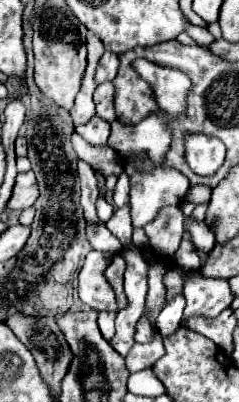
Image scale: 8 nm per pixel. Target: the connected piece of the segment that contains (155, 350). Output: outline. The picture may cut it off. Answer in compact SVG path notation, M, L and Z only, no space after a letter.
M157 335L155 341L151 343L135 343L125 358L125 365L130 373L151 368L157 361L157 357L161 357L163 351L165 349L161 345L161 335Z

